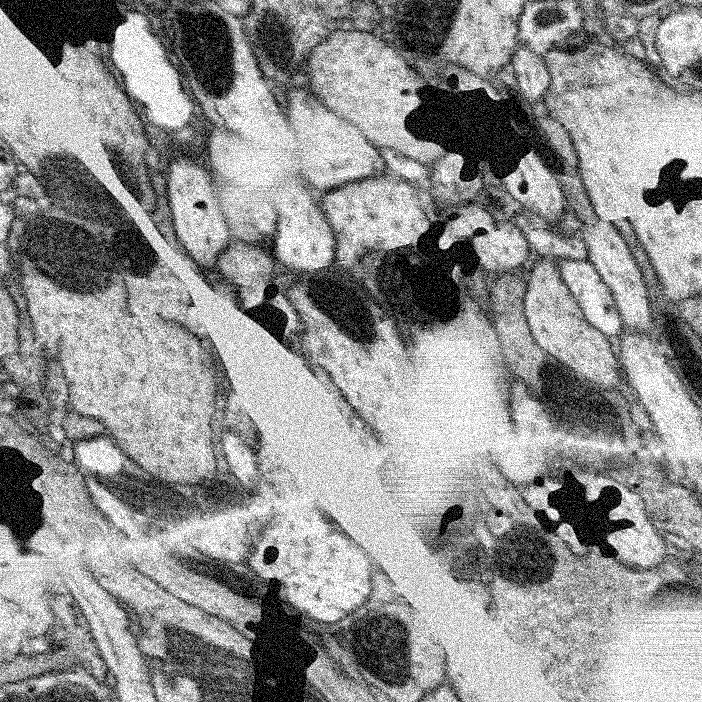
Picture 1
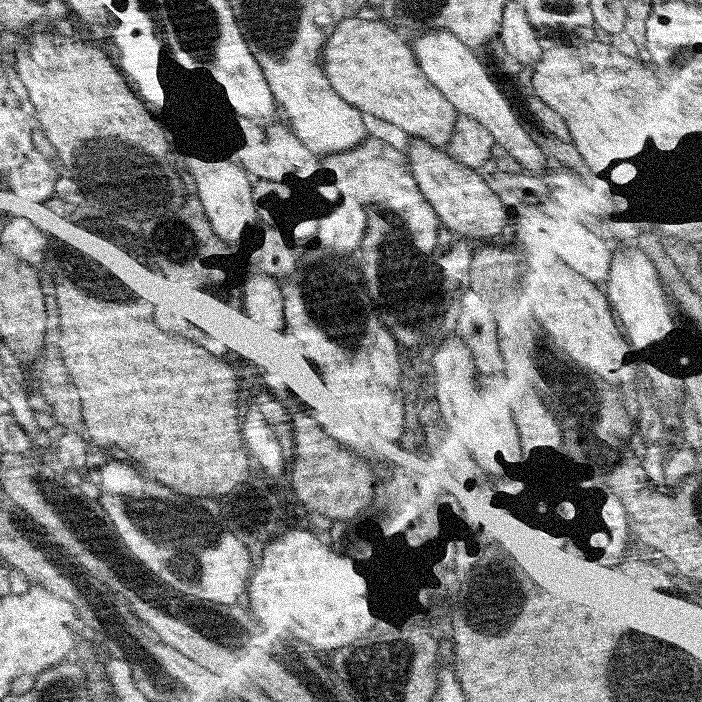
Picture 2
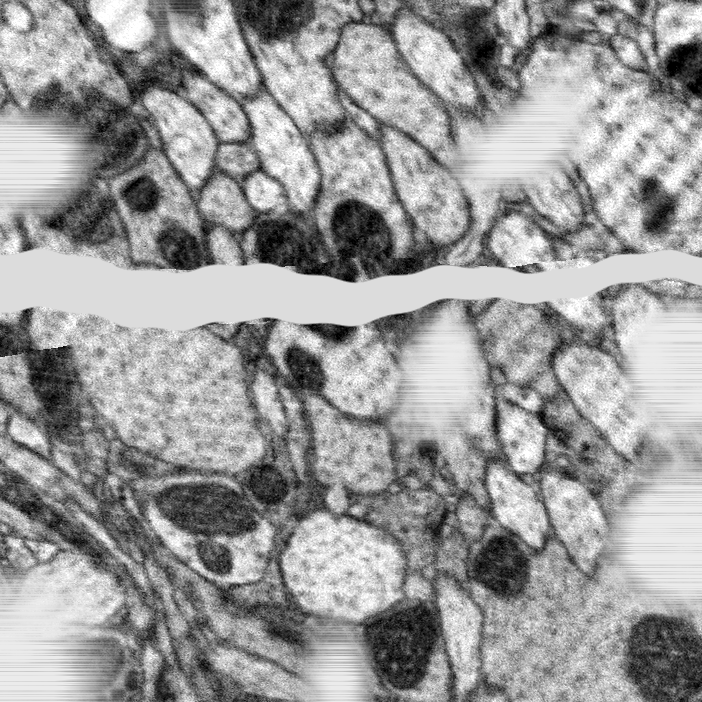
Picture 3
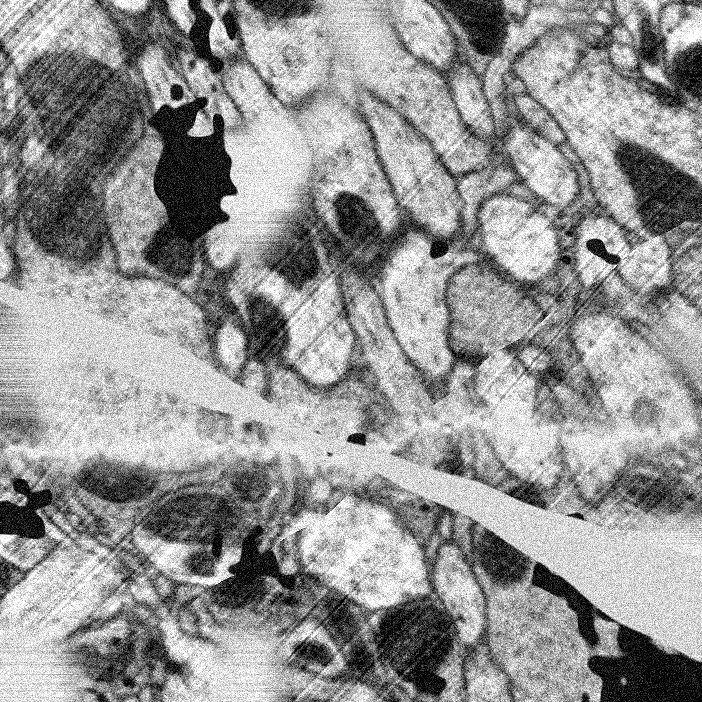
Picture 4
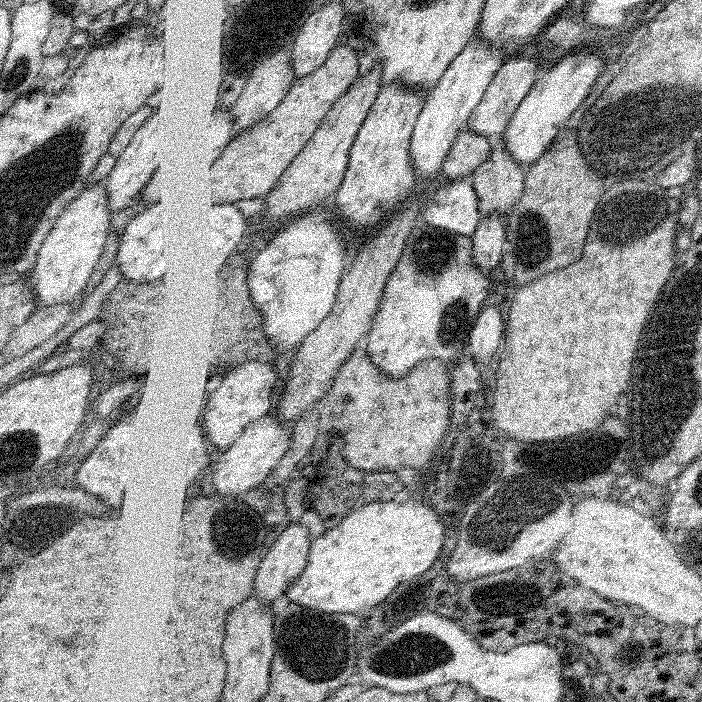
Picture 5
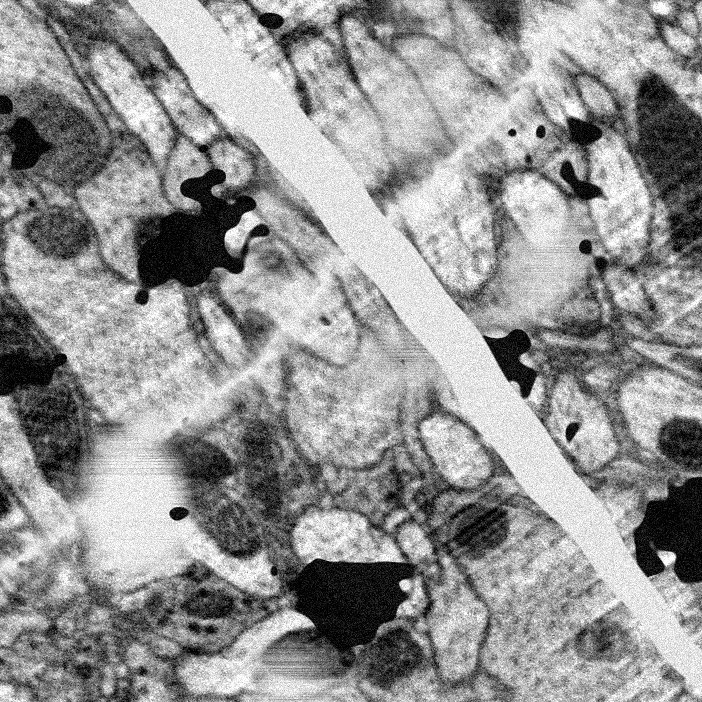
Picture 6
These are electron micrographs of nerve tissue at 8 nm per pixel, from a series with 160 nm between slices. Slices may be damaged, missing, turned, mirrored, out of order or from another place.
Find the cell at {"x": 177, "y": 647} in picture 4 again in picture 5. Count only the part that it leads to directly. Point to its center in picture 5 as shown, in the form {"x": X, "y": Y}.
{"x": 421, "y": 652}

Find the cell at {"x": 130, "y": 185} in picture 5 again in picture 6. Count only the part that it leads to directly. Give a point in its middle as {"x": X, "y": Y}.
{"x": 557, "y": 91}

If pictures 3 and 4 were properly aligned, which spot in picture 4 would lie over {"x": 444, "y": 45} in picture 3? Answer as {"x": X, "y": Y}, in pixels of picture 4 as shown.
{"x": 449, "y": 41}

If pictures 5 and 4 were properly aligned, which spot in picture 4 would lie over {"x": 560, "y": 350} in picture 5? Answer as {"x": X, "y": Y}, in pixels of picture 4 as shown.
{"x": 126, "y": 382}

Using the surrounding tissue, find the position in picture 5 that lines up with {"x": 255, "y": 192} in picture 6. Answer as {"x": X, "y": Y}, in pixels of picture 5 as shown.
{"x": 440, "y": 170}

